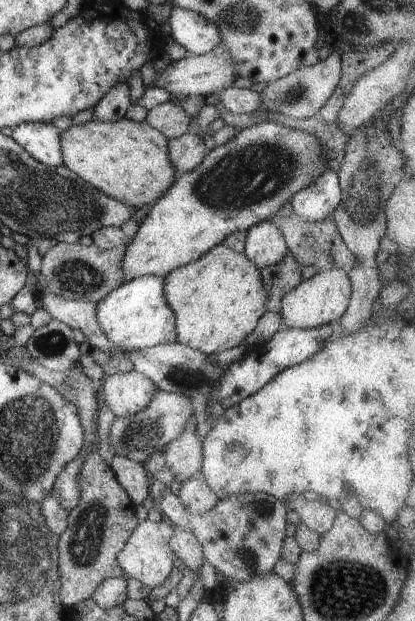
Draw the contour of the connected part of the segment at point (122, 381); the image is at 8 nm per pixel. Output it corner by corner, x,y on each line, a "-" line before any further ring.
134,368
106,375
103,383
104,404
116,417
127,418
143,410
156,393
156,384

